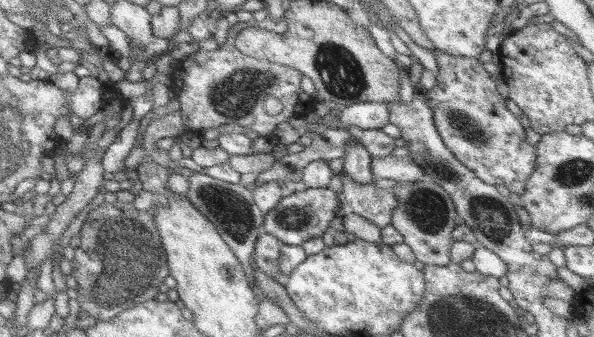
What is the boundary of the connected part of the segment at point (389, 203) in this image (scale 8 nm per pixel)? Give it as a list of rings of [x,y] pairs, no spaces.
[[[341,173],[343,184],[339,201],[342,211],[364,217],[380,229],[390,224],[392,212],[396,210],[396,197],[392,189],[380,189],[373,182],[358,185]]]

